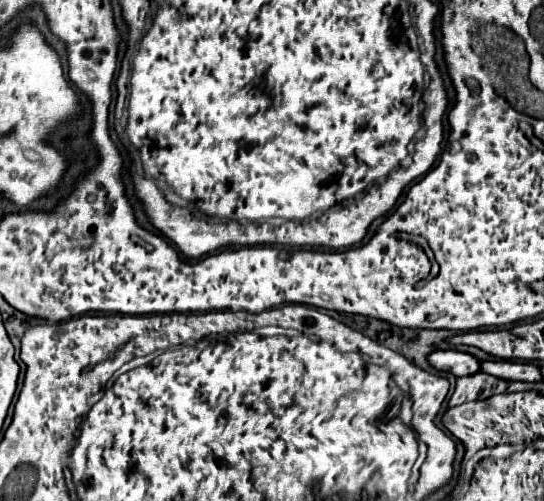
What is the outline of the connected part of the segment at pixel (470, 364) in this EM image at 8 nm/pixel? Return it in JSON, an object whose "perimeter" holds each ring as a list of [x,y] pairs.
{"perimeter":[[[436,350],[428,356],[428,362],[440,372],[452,372],[456,378],[480,372],[480,360],[458,350]]]}

